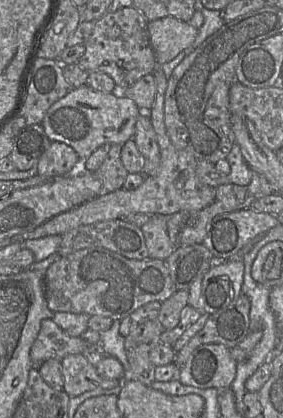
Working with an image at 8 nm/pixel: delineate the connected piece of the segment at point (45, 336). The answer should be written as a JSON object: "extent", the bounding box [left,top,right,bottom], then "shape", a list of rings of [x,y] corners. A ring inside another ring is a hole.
{"extent":[30,319,90,363],"shape":[[[44,319],[30,349],[30,357],[35,363],[43,363],[49,359],[62,361],[70,354],[83,354],[90,344],[81,337],[69,336],[53,319]]]}

